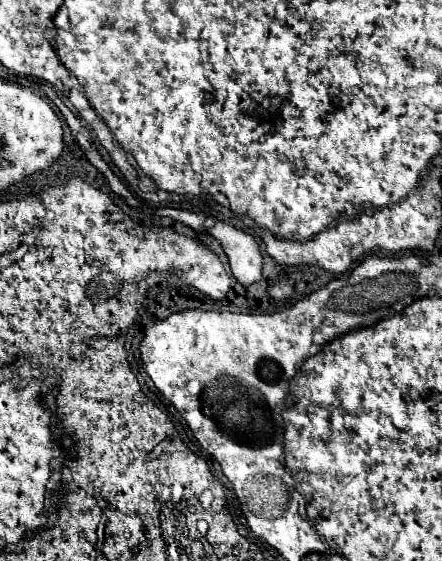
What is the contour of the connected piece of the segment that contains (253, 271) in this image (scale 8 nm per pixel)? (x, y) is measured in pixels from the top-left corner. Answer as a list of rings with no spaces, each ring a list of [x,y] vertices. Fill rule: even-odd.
[[[217,222],[211,230],[211,236],[215,236],[227,258],[229,258],[229,266],[233,276],[243,284],[255,284],[261,280],[261,268],[263,268],[263,256],[259,250],[259,244],[253,236],[245,234],[243,230],[233,228],[227,222]]]

